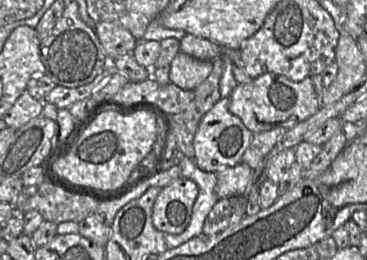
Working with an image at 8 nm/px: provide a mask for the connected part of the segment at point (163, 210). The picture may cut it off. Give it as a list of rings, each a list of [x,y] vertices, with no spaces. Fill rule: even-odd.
[[[183,177],[163,187],[152,209],[154,227],[164,234],[182,233],[190,222],[197,196],[197,184]]]

